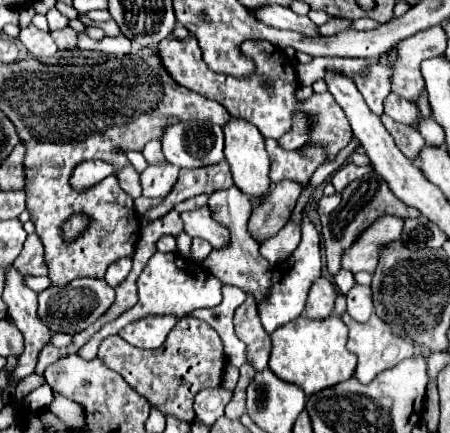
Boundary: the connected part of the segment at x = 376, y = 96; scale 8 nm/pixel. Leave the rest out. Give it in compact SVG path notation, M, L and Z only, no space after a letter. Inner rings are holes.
M371 64L369 68L371 76L357 76L355 86L359 88L359 92L363 94L367 106L375 112L375 114L383 114L383 100L390 94L391 83L391 68L379 65Z

